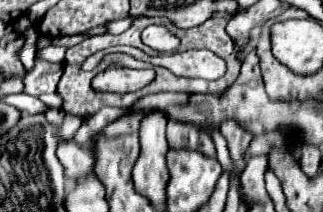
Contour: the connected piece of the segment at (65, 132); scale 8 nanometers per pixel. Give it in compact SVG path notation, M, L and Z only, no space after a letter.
M65 117L65 121L63 121L63 129L61 129L59 137L63 137L63 139L71 139L71 137L75 135L75 131L79 129L81 123L83 123L83 121L81 121L79 117Z

